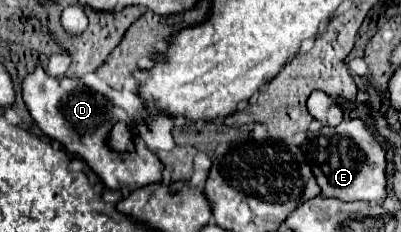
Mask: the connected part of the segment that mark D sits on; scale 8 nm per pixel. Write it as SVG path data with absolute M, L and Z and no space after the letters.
M36 68L30 72L24 82L22 82L22 96L24 102L40 126L40 130L62 142L68 152L78 154L80 158L86 160L86 164L104 180L104 184L112 190L138 190L142 186L154 184L162 180L162 162L154 152L146 148L146 142L136 134L134 136L134 150L132 152L116 152L110 150L108 138L110 130L116 122L126 122L130 124L130 116L114 106L106 96L78 84L76 80L70 78L48 78L44 68Z

